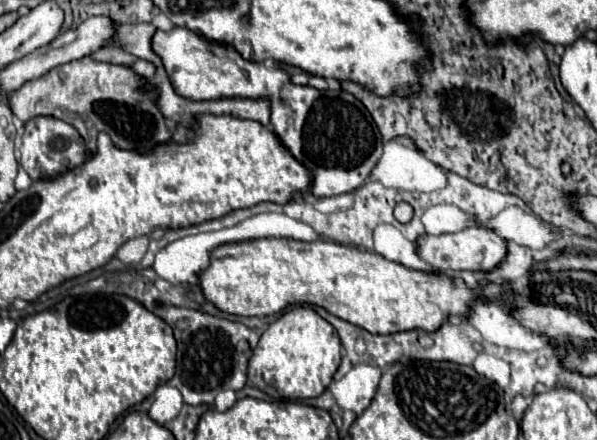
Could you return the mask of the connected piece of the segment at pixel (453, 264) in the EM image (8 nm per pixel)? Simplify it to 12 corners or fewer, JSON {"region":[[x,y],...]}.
{"region":[[487,228],[423,234],[435,270],[493,270],[505,240]]}

